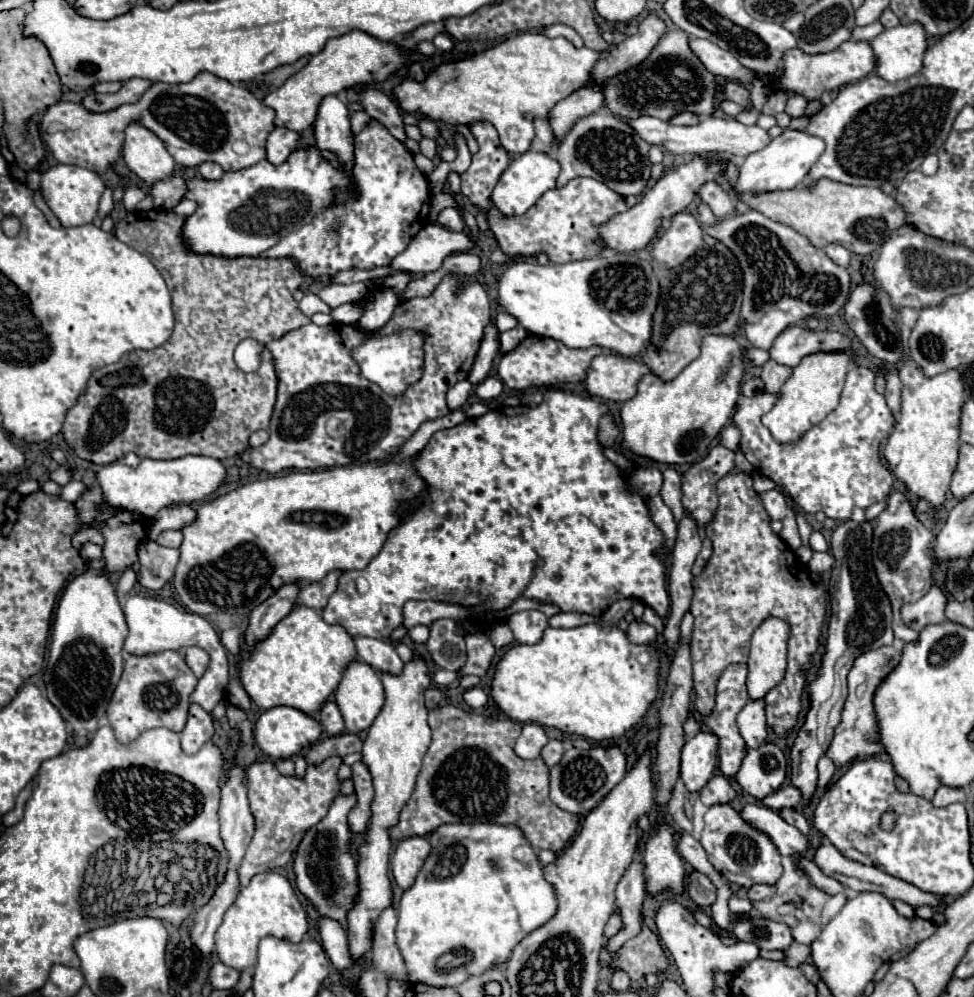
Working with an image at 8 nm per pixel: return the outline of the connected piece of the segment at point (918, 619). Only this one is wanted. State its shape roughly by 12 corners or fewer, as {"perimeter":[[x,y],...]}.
{"perimeter":[[933,585],[901,607],[903,623],[921,631],[945,623],[947,593]]}

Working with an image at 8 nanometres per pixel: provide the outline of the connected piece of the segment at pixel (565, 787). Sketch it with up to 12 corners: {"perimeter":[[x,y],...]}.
{"perimeter":[[617,747],[567,749],[551,801],[587,815],[623,777]]}

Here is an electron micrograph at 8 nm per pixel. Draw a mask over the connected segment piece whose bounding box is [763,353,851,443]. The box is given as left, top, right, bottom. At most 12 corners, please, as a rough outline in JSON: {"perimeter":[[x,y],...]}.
{"perimeter":[[807,355],[763,425],[799,441],[839,403],[849,355]]}

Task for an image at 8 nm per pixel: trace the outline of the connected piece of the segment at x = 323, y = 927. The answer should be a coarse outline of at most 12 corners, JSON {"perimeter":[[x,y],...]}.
{"perimeter":[[319,917],[321,943],[343,971],[353,963],[345,929]]}

